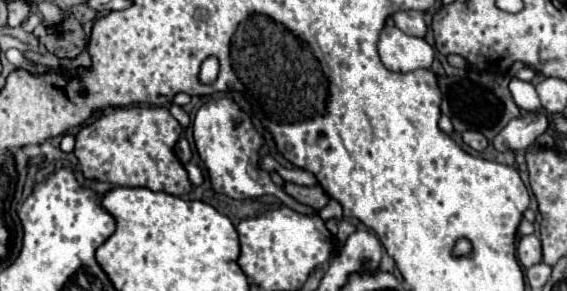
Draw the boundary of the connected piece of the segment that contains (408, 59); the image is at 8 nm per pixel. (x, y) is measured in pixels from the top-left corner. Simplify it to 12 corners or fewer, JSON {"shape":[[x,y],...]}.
{"shape":[[387,25],[379,57],[389,71],[429,69],[433,47]]}

